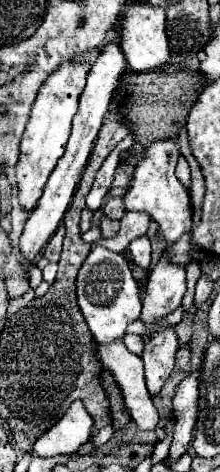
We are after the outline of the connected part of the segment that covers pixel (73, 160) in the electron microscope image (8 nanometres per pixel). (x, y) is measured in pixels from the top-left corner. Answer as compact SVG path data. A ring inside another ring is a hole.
M120 39L116 41L110 41L102 51L100 51L100 57L98 61L92 65L90 69L90 75L88 75L88 83L80 95L80 107L78 107L78 113L74 115L74 123L72 123L72 135L68 139L68 145L66 145L66 153L62 155L62 159L58 161L56 169L52 171L46 187L44 187L44 193L40 197L40 203L36 205L36 209L30 213L30 219L26 221L24 225L24 233L20 237L20 253L22 253L22 263L28 265L32 263L32 259L44 249L44 245L50 241L50 237L54 235L54 231L58 229L58 225L62 223L62 217L66 213L66 209L70 207L70 201L72 201L72 195L78 187L78 181L80 181L80 175L88 163L88 157L92 153L92 145L96 141L96 135L100 131L100 125L102 125L102 117L108 109L108 101L112 99L112 93L114 89L118 87L118 81L120 77L124 75L124 69L128 67L126 63L126 55L120 47Z

